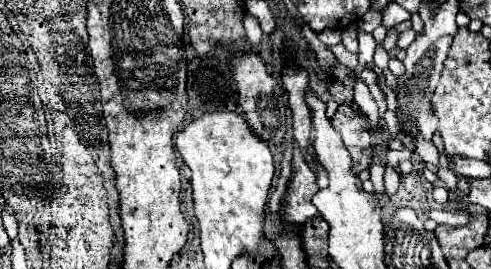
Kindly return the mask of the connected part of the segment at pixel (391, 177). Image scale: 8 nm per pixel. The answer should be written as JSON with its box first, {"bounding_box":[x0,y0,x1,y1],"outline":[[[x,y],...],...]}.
{"bounding_box":[384,166,400,196],"outline":[[[386,166],[384,184],[386,184],[386,194],[388,194],[388,196],[394,196],[394,194],[398,192],[398,186],[400,186],[400,174],[398,174],[398,170],[396,170],[396,168]]]}

